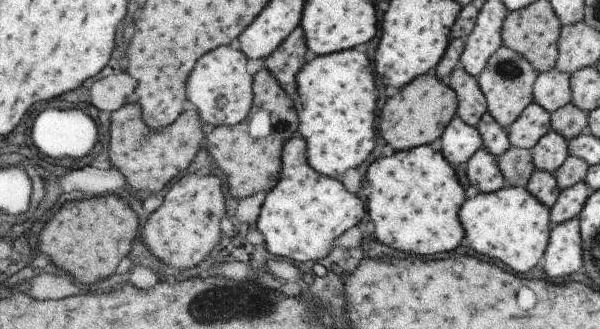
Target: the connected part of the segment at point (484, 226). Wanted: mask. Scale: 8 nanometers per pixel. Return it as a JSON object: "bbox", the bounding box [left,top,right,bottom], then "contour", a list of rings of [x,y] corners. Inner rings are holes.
{"bbox":[457,186,552,274],"contour":[[[503,186],[499,190],[480,192],[471,199],[465,199],[457,216],[465,230],[469,248],[487,258],[499,260],[517,274],[523,274],[543,256],[552,228],[549,211],[525,187]]]}

